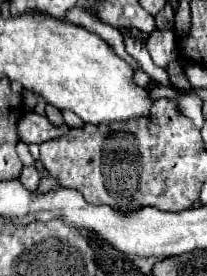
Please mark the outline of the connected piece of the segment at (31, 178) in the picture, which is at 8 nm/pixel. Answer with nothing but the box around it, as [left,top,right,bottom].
[19,166,39,190]

